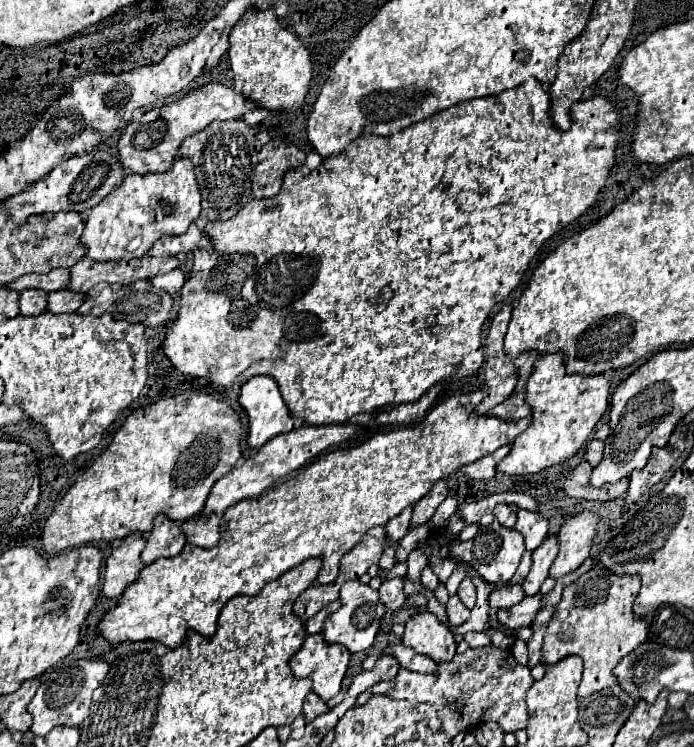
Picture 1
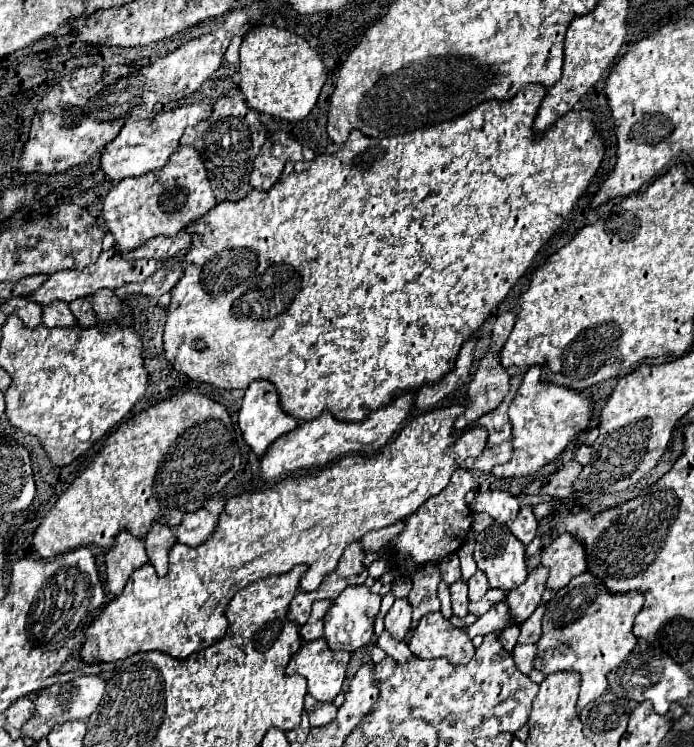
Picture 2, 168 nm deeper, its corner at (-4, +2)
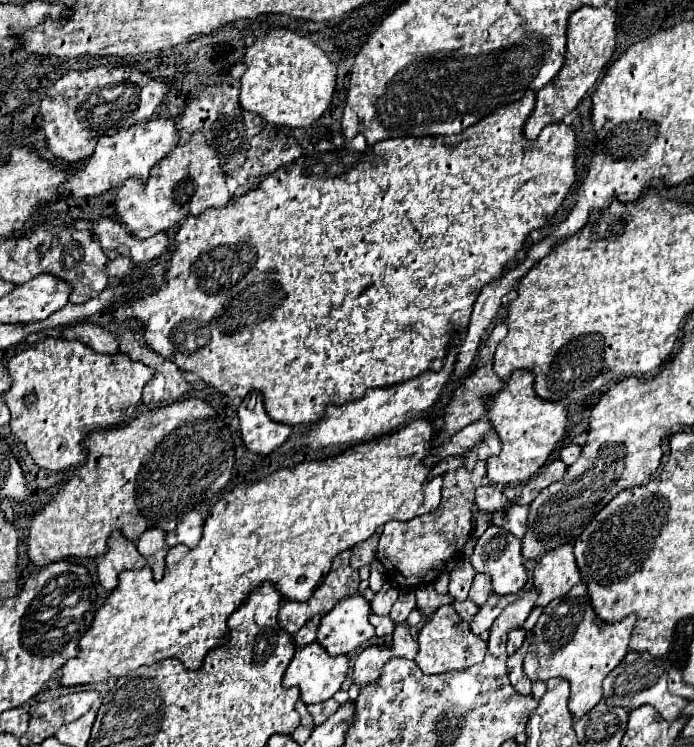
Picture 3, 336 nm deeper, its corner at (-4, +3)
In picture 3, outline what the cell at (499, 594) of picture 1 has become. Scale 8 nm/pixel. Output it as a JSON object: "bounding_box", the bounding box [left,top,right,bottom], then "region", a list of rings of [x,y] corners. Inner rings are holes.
{"bounding_box":[455,601,479,623],"region":[[[455,601],[455,611],[457,611],[457,615],[465,621],[465,623],[471,623],[473,621],[473,617],[477,615],[477,611],[479,611],[479,607],[473,603],[473,601],[463,601],[463,603],[459,603],[459,601]]]}

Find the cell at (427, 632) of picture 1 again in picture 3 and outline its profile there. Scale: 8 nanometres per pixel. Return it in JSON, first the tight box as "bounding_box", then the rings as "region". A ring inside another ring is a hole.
{"bounding_box":[417,605,487,673],"region":[[[441,605],[421,627],[419,631],[419,651],[417,651],[417,665],[423,673],[445,673],[445,671],[461,671],[471,665],[477,665],[485,657],[487,643],[481,641],[481,637],[473,635],[469,625],[461,621],[461,617],[455,613],[453,605]]]}

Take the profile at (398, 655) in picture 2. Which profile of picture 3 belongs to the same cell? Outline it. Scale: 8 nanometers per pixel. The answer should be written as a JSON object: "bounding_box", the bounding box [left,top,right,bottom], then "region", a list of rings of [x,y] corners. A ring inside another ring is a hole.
{"bounding_box":[371,615,393,637],"region":[[[375,615],[373,619],[371,619],[371,625],[375,627],[375,633],[377,633],[377,637],[389,637],[391,633],[393,633],[393,621],[391,621],[391,617],[379,617],[379,615]]]}

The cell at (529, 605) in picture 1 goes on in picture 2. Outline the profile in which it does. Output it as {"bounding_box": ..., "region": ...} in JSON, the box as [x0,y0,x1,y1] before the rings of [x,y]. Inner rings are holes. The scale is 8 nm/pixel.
{"bounding_box":[467,602,511,638],"region":[[[499,602],[489,612],[485,612],[483,616],[479,616],[477,622],[467,628],[467,634],[469,634],[469,638],[475,638],[477,634],[485,636],[489,632],[503,630],[509,624],[511,624],[511,620],[509,620],[509,608],[507,608],[505,602]]]}

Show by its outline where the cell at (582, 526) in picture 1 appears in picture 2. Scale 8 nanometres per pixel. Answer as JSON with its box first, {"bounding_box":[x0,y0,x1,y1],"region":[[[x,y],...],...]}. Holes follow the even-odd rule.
{"bounding_box":[541,532,587,590],"region":[[[565,532],[557,536],[541,554],[541,564],[549,568],[547,588],[561,590],[571,582],[571,578],[587,572],[585,564],[585,548],[575,540],[573,534]]]}

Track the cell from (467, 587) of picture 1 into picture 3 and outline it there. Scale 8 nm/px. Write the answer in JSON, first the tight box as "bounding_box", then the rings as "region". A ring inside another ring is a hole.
{"bounding_box":[469,573,491,605],"region":[[[477,573],[475,579],[473,579],[473,585],[471,585],[471,591],[469,591],[469,599],[475,603],[475,605],[483,605],[487,601],[491,593],[491,585],[489,585],[489,577],[485,577],[485,573]]]}

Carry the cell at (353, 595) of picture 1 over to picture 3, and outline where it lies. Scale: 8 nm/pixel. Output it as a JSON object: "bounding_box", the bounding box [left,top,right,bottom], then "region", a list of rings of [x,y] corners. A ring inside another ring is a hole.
{"bounding_box":[317,593,375,655],"region":[[[361,593],[345,597],[333,607],[333,611],[329,611],[329,615],[323,617],[321,627],[317,631],[317,641],[327,649],[329,655],[349,655],[375,635],[375,629],[369,623],[371,615],[373,615],[371,605]]]}

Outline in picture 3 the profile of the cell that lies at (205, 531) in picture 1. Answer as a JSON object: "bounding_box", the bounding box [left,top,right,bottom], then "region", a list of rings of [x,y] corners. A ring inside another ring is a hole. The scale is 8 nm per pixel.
{"bounding_box":[167,511,203,547],"region":[[[189,511],[179,523],[177,523],[177,529],[175,531],[169,531],[167,533],[167,543],[169,547],[173,545],[187,545],[187,547],[195,547],[201,539],[201,533],[203,533],[203,517],[199,511]]]}

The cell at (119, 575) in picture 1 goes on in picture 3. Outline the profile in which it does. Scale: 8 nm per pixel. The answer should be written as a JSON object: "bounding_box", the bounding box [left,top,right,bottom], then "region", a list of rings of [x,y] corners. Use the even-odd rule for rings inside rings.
{"bounding_box":[97,531,147,591],"region":[[[113,531],[109,535],[109,551],[99,559],[97,575],[99,583],[113,591],[119,583],[119,573],[129,569],[143,569],[147,565],[147,559],[137,551],[137,547],[121,533]]]}

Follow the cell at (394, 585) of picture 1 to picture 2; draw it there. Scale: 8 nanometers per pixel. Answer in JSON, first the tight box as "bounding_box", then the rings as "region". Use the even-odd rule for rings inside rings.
{"bounding_box":[385,598,411,641],"region":[[[405,598],[395,600],[393,608],[385,616],[385,630],[389,630],[391,635],[399,641],[407,638],[407,632],[411,630],[411,606]]]}

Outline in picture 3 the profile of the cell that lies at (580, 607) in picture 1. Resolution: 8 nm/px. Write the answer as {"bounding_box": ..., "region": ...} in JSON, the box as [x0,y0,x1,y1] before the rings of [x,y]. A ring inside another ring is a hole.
{"bounding_box":[523,583,635,717],"region":[[[577,583],[567,595],[553,599],[543,609],[543,615],[533,627],[533,653],[525,657],[523,669],[531,681],[547,681],[551,677],[567,679],[571,685],[569,711],[573,717],[583,717],[603,699],[603,679],[619,665],[621,657],[625,657],[625,653],[629,651],[629,637],[635,619],[635,615],[627,615],[623,621],[617,623],[599,621],[591,607],[587,587],[583,583]]]}

